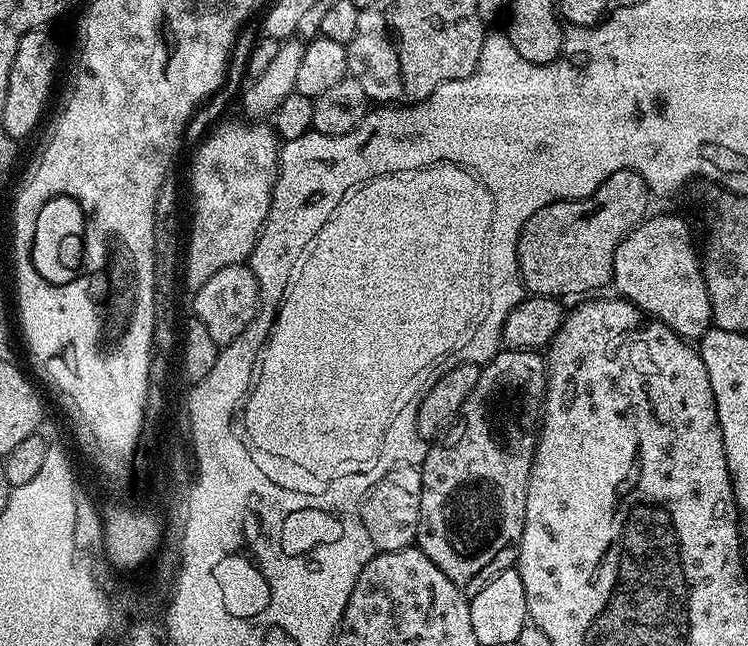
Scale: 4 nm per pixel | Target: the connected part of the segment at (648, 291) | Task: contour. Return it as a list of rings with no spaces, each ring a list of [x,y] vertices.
[[[649,215],[620,243],[616,251],[614,288],[635,308],[670,326],[670,330],[689,342],[699,341],[712,324],[712,307],[698,244],[692,241],[692,232],[680,216]]]

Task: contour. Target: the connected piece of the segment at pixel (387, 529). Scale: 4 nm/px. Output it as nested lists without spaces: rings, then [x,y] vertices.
[[[400,464],[398,467],[391,468],[384,472],[378,482],[372,484],[366,492],[364,500],[364,520],[366,532],[370,540],[379,552],[393,552],[409,548],[415,543],[417,526],[420,523],[421,512],[421,472],[417,465]]]

